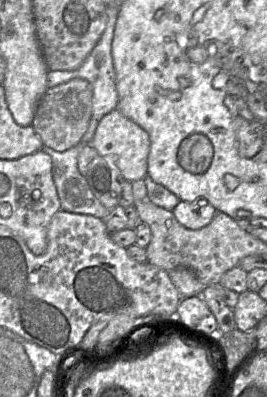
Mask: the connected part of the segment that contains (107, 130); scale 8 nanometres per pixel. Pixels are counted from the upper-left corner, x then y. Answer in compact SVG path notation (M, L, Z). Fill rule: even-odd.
M118 109L112 110L101 119L89 144L99 155L111 159L125 180L133 182L144 179L148 175L149 135L142 127L124 116Z

